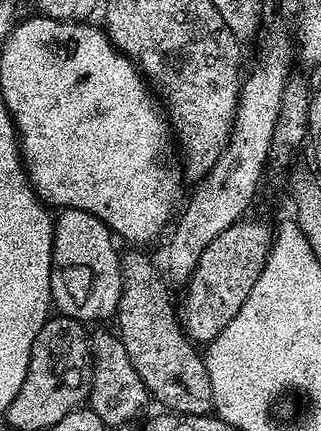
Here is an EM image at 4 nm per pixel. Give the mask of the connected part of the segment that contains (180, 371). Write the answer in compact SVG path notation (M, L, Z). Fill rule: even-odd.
M131 248L128 254L122 255L123 283L121 284L121 300L117 311L119 327L117 333L119 339L125 344L125 352L137 372L137 376L143 381L144 391L151 394L163 405L164 411L177 414L207 414L212 409L211 385L209 384L209 372L202 353L197 351L196 343L187 336L187 331L181 325L180 315L175 315L171 307L171 294L167 291L169 282L166 277L155 267L155 262L147 254L142 254L142 249Z

